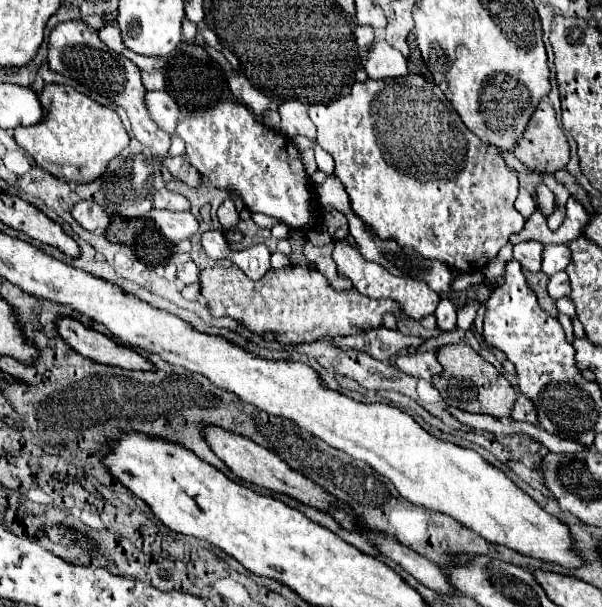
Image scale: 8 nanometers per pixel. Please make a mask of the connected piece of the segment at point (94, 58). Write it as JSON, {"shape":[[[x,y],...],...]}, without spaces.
{"shape":[[[80,20],[74,22],[62,22],[50,32],[50,44],[48,44],[48,64],[54,72],[76,80],[90,92],[104,96],[112,104],[126,110],[132,132],[136,140],[152,150],[156,156],[166,156],[170,150],[170,136],[158,128],[158,124],[152,120],[148,108],[146,108],[146,94],[148,90],[142,84],[140,70],[134,66],[128,58],[122,54],[116,54],[114,50],[108,50],[104,42],[98,38],[98,30],[86,26]]]}

